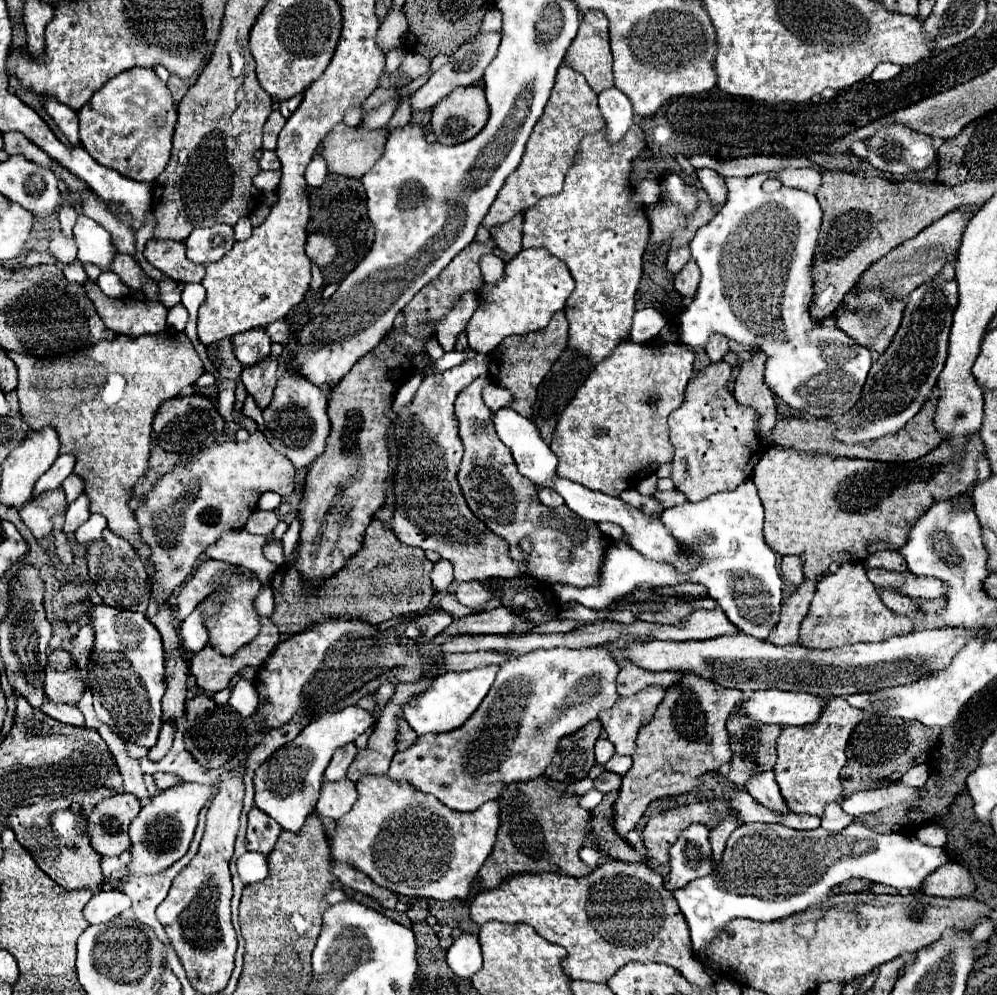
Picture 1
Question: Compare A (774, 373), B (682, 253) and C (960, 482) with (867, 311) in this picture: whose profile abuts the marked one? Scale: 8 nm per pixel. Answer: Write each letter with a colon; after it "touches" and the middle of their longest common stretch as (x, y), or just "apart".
A: touches (849, 335)
B: apart
C: apart

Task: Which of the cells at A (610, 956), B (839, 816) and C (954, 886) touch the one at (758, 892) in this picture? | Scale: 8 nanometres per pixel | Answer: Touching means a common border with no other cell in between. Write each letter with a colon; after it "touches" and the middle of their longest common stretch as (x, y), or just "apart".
A: touches (686, 922)
B: touches (835, 831)
C: touches (932, 873)

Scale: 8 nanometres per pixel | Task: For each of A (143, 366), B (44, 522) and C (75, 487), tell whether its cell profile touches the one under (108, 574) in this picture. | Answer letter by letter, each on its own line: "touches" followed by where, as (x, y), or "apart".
A: touches (131, 545)
B: apart
C: apart

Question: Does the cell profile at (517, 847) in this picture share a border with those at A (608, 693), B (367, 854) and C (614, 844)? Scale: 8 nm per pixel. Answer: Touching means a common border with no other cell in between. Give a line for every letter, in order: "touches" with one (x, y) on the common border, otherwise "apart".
A: touches (518, 783)
B: touches (495, 836)
C: touches (588, 825)

